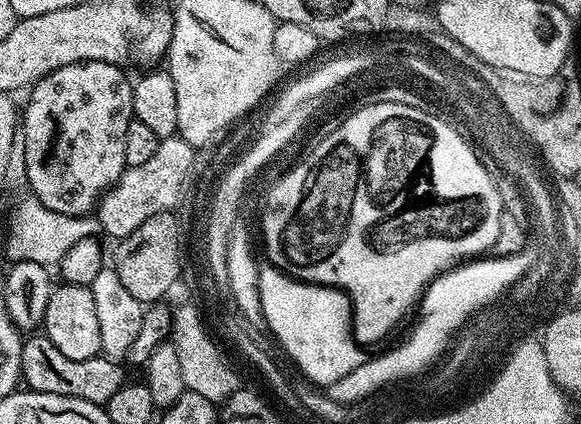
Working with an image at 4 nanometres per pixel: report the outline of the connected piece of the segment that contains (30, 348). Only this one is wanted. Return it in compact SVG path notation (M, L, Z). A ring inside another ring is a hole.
M32 334L24 340L22 346L20 375L23 383L31 391L82 398L86 402L104 406L110 398L114 398L114 394L118 394L118 390L126 383L123 370L116 364L119 363L115 359L103 354L77 362L75 358L66 358L66 354L61 354L58 346L54 346L54 342L50 342L48 336Z

